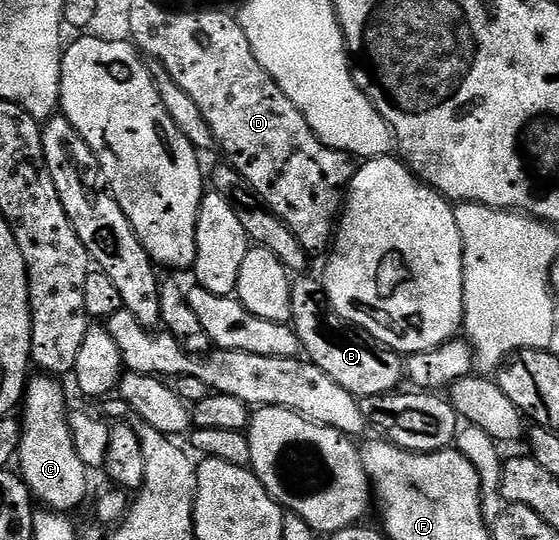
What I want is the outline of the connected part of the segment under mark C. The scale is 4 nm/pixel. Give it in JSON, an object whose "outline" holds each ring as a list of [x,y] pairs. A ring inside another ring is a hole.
{"outline":[[[35,373],[27,380],[21,400],[21,430],[17,452],[18,474],[23,484],[31,490],[32,500],[44,508],[71,513],[83,503],[87,495],[89,468],[77,457],[73,433],[67,423],[67,395],[58,378],[46,373]]]}

